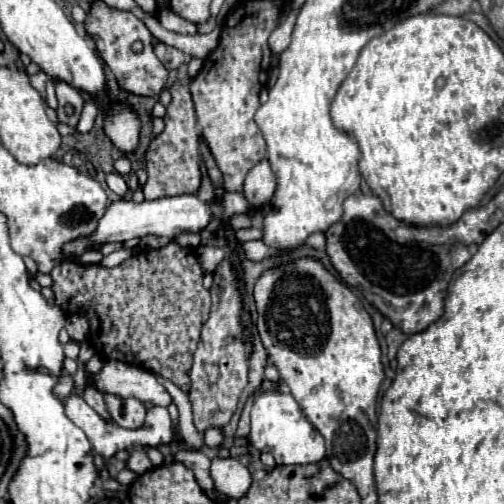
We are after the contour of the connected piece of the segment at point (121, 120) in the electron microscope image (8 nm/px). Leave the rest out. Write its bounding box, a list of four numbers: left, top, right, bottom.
[104,104,140,152]

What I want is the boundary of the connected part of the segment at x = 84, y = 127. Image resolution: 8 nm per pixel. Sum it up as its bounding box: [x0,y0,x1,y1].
[76,102,98,132]

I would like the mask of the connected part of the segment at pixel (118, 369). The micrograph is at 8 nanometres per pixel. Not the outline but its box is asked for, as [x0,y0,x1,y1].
[90,362,172,406]

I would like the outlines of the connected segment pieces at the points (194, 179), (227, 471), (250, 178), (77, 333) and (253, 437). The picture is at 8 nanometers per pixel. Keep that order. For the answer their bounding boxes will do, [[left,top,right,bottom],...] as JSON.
[[144,82,202,196],[210,458,252,498],[244,160,276,204],[66,314,88,344],[248,392,324,464]]

